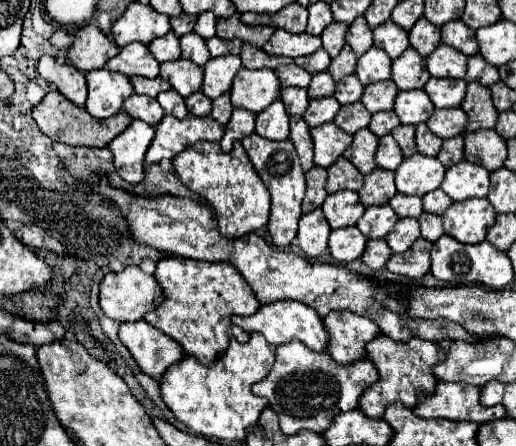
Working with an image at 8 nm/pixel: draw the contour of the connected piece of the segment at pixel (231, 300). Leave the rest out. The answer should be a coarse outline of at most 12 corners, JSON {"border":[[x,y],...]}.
{"border":[[165,257],[145,321],[213,365],[259,311],[229,263]]}

